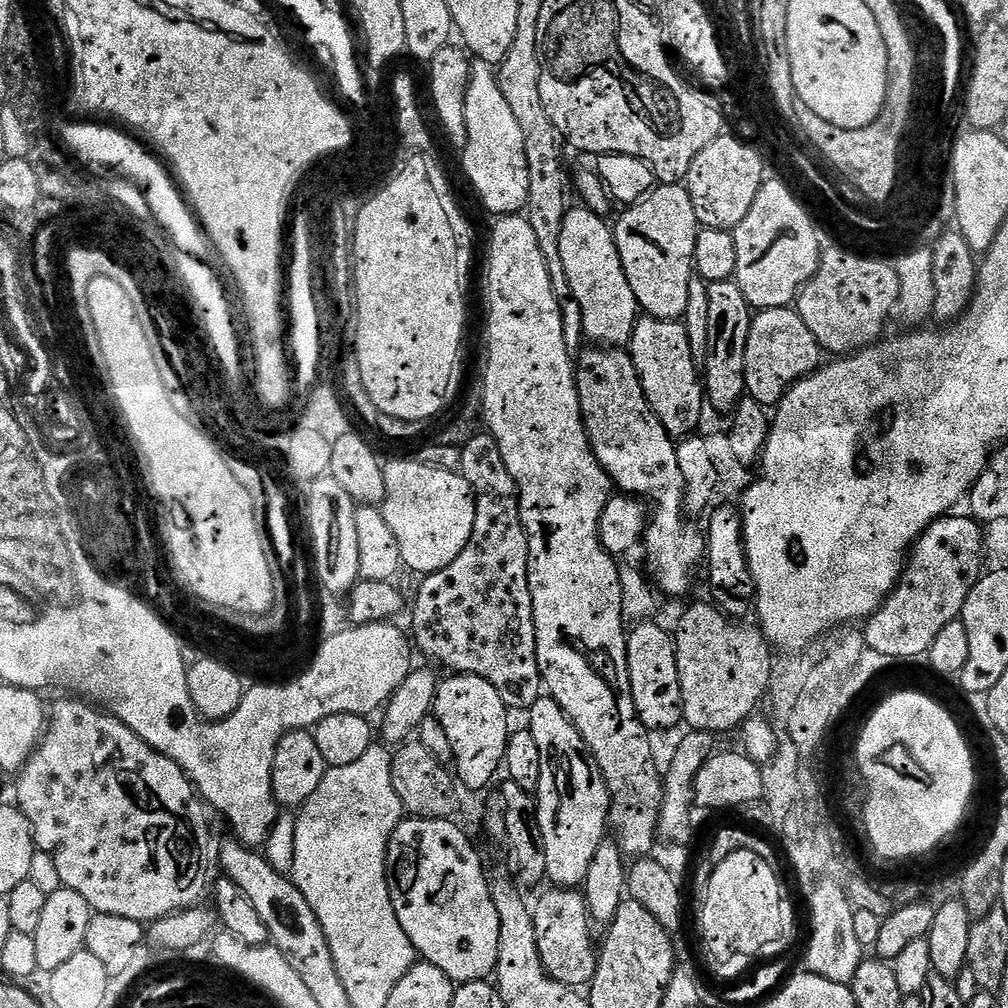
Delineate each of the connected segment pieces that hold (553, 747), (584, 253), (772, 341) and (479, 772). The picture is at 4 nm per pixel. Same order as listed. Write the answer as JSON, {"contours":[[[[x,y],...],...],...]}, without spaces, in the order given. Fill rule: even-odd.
{"contours":[[[[541,695],[526,716],[527,729],[534,735],[541,755],[541,777],[534,797],[546,850],[547,879],[555,887],[576,888],[583,885],[594,853],[606,838],[612,805],[610,790],[579,730],[552,696]]],[[[569,207],[562,222],[562,263],[570,290],[574,290],[578,306],[582,306],[585,337],[596,346],[628,346],[641,315],[640,303],[634,298],[634,290],[630,290],[630,282],[626,282],[616,234],[608,222],[589,208]]],[[[795,307],[765,308],[757,311],[752,318],[750,338],[746,342],[746,392],[751,399],[765,406],[779,405],[780,401],[800,380],[805,380],[821,367],[822,349],[820,343],[810,334],[806,322],[802,322]]],[[[452,674],[449,677],[449,680],[439,681],[434,715],[442,724],[442,729],[446,730],[447,741],[453,751],[451,763],[455,779],[470,791],[480,792],[496,775],[501,775],[510,735],[510,709],[504,705],[498,690],[494,690],[490,682],[467,674]]]]}

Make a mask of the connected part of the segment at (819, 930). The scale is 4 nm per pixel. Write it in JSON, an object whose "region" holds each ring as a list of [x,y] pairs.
{"region":[[[834,880],[822,881],[813,892],[810,902],[812,904],[812,940],[805,965],[817,976],[849,985],[866,956],[861,943],[855,937],[855,908],[848,899],[845,887]]]}

